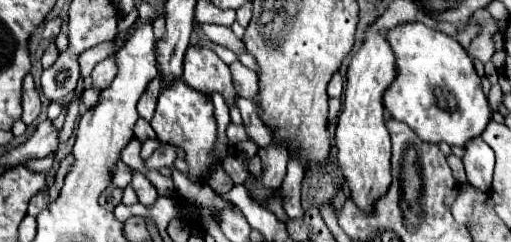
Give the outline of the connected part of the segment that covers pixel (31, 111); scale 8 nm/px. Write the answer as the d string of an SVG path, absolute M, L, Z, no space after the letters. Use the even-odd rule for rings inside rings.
M28 75L24 79L24 101L22 101L22 107L24 107L24 115L22 115L22 121L26 125L32 125L36 121L36 117L40 115L40 95L34 91L34 81L32 81L32 75Z

